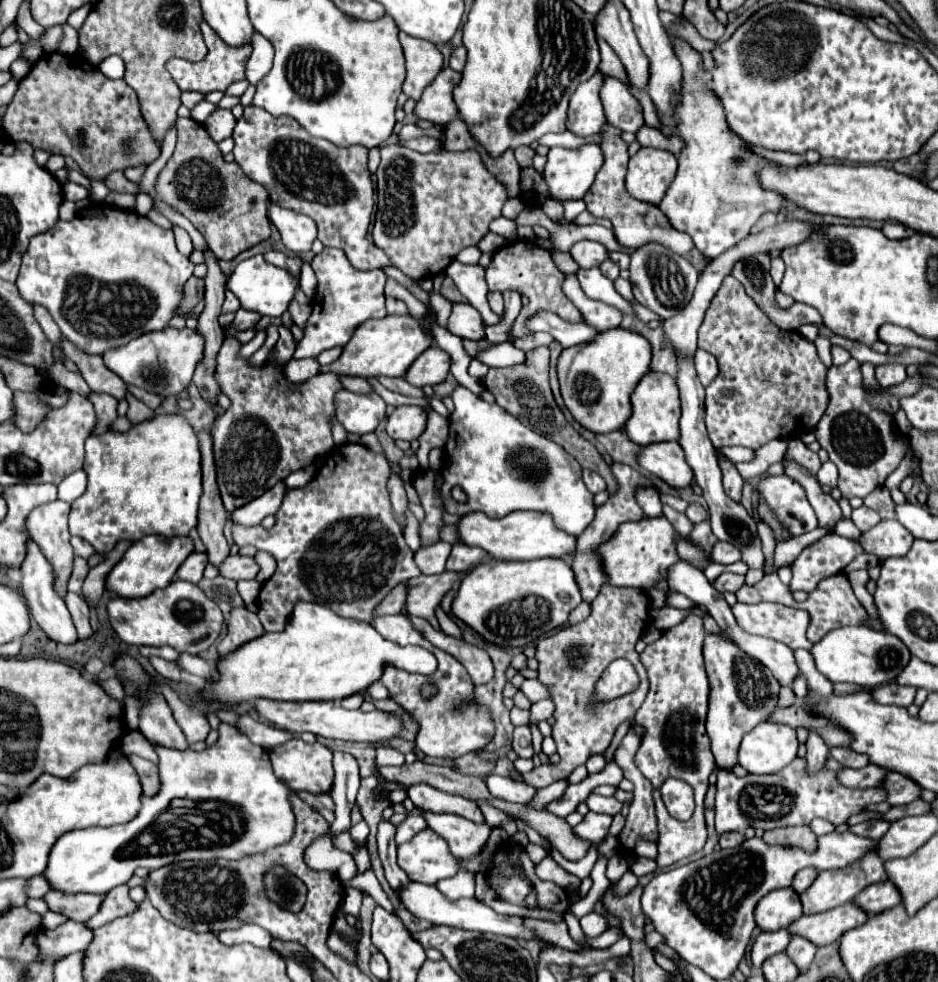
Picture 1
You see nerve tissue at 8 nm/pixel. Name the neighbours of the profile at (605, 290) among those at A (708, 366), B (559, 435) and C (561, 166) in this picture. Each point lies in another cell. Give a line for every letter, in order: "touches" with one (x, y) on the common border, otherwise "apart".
A: apart
B: apart
C: apart

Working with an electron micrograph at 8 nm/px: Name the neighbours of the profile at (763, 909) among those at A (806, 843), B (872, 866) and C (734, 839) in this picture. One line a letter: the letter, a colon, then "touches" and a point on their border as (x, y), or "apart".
A: apart
B: touches (800, 903)
C: apart

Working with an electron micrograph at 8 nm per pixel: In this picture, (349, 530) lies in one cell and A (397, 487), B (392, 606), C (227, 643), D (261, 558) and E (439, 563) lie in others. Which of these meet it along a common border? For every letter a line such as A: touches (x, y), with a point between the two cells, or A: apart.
A: touches (390, 500)
B: touches (384, 596)
C: touches (260, 621)
D: touches (275, 562)
E: touches (416, 564)

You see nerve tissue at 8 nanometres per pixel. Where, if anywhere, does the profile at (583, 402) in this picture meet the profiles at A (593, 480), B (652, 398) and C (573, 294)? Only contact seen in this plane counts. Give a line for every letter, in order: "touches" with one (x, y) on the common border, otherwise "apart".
A: apart
B: touches (630, 398)
C: touches (610, 328)

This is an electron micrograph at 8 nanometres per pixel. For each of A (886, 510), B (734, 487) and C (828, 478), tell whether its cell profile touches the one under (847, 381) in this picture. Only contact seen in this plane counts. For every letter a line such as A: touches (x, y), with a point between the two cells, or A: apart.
A: touches (873, 491)
B: apart
C: touches (837, 471)

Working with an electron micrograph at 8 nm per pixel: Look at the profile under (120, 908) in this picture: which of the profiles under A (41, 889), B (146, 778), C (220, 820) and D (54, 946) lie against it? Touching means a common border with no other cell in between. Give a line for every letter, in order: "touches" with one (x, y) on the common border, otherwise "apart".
A: apart
B: apart
C: touches (116, 886)
D: touches (88, 926)

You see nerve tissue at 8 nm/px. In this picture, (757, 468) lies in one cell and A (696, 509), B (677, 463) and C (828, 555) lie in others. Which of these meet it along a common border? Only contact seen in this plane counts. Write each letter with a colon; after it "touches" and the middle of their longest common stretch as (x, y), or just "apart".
A: apart
B: apart
C: apart

